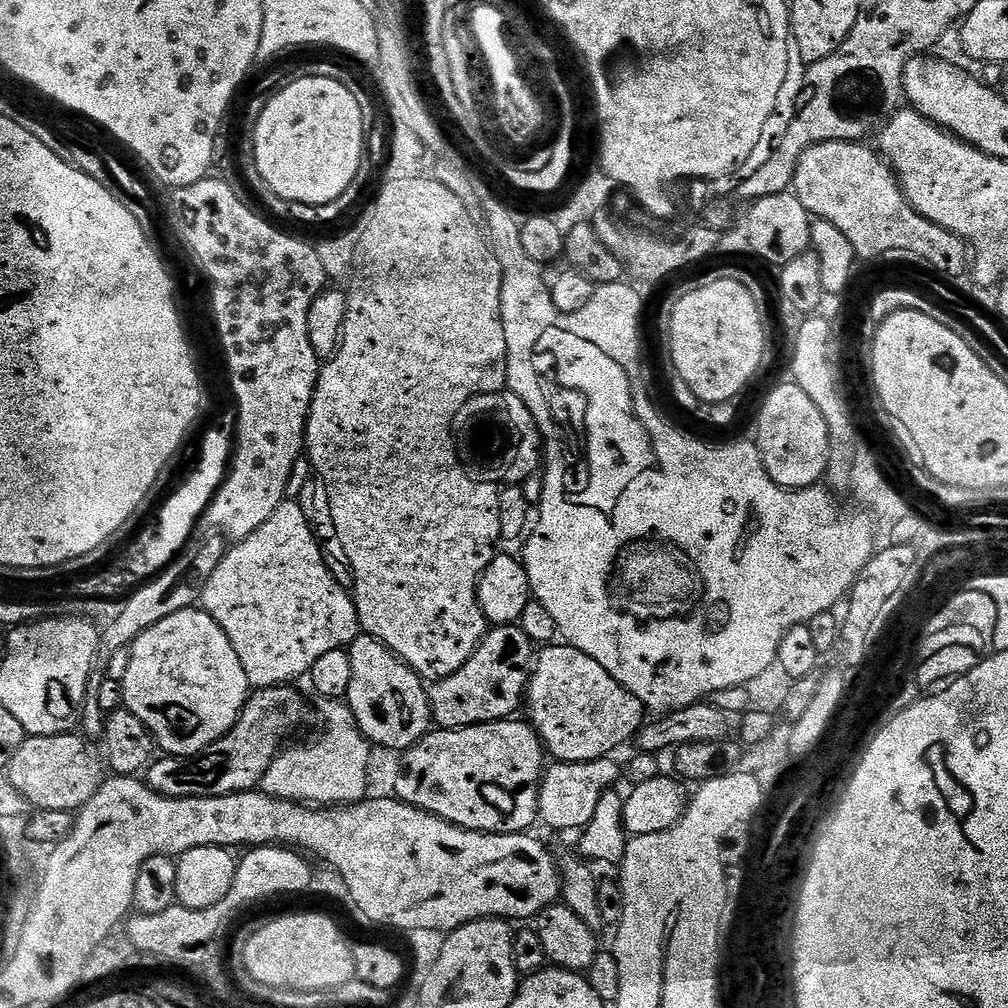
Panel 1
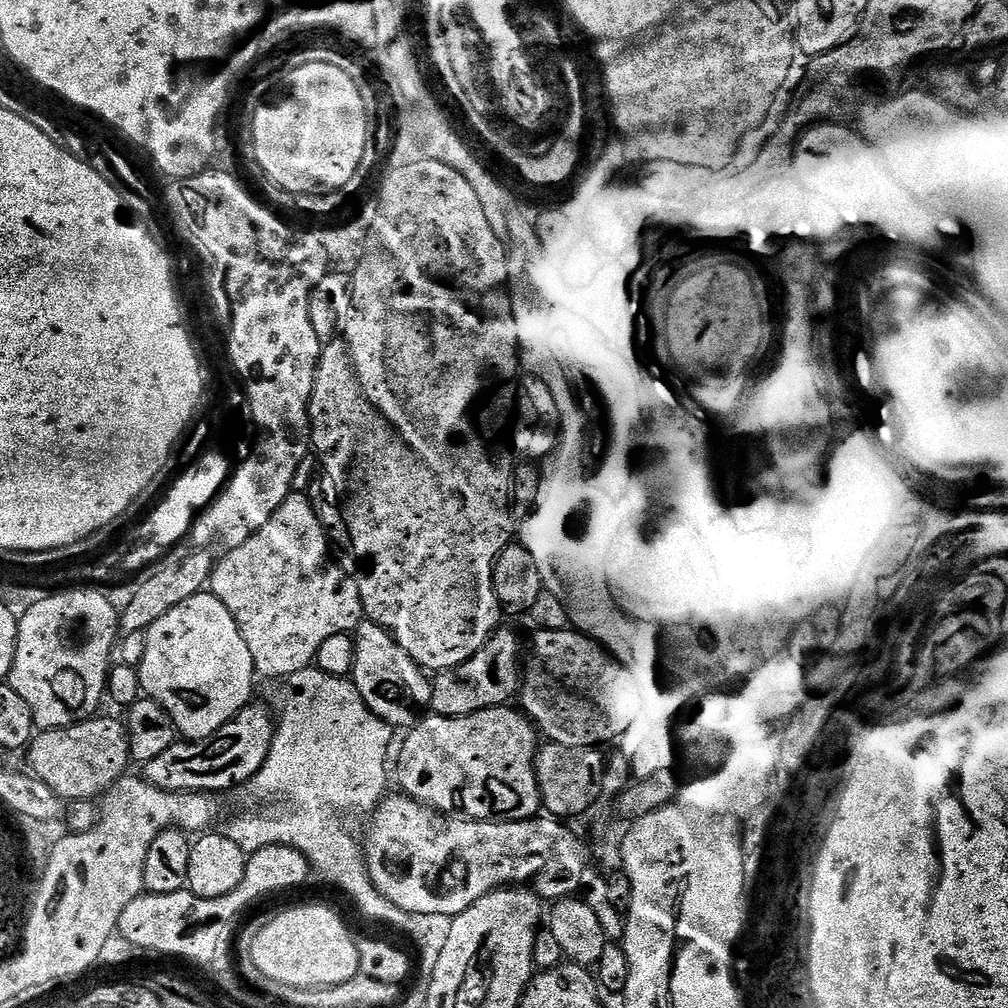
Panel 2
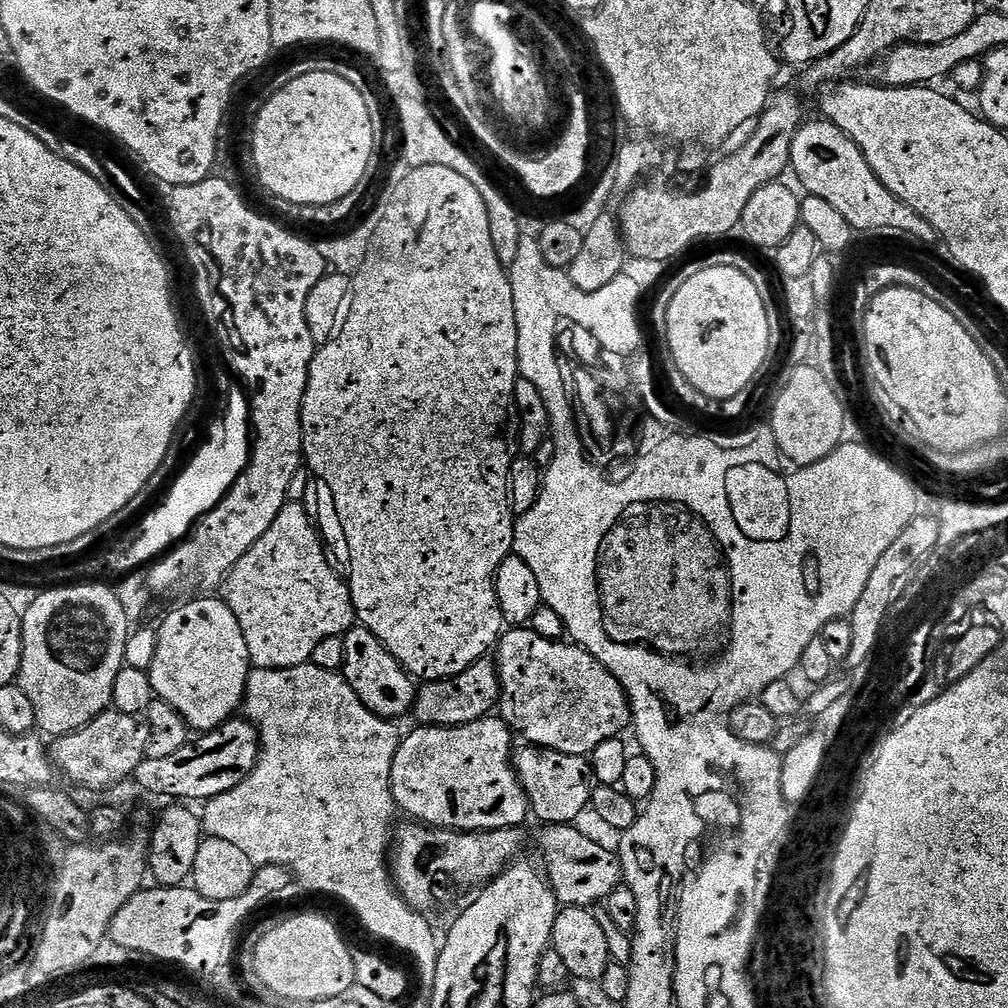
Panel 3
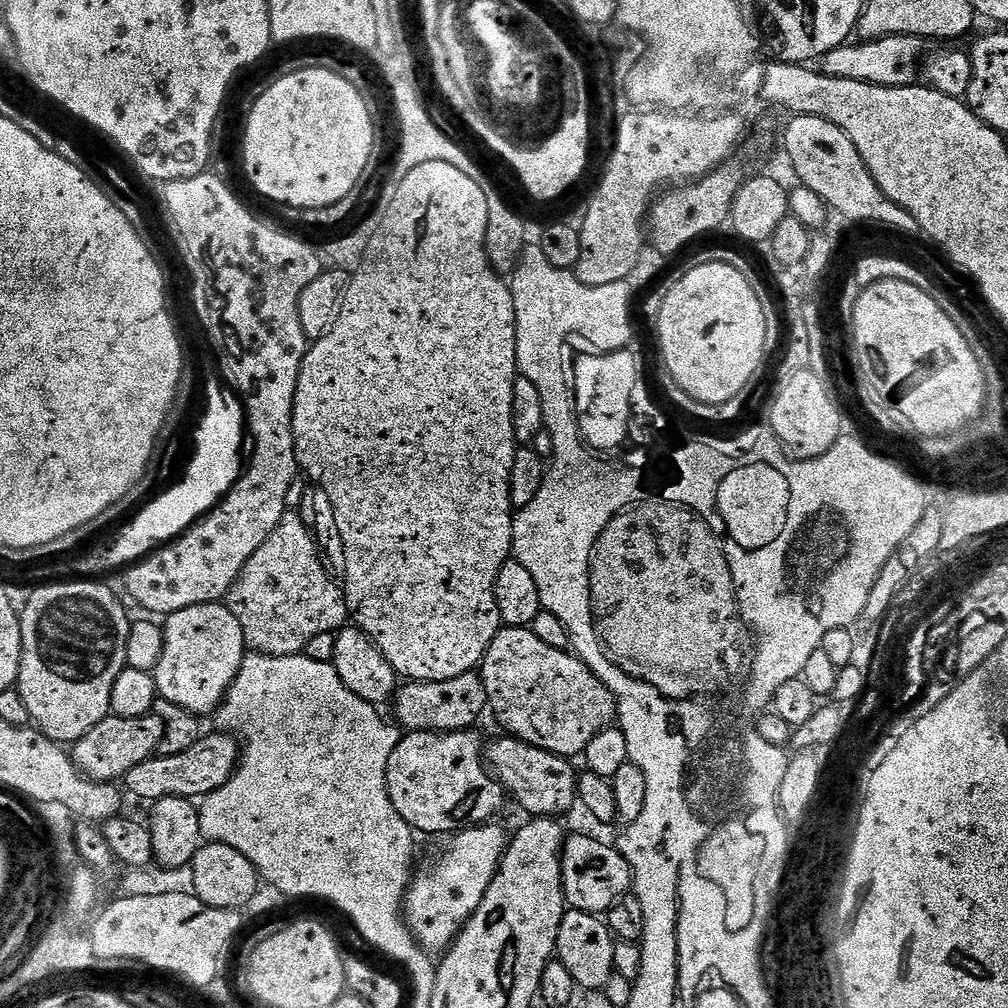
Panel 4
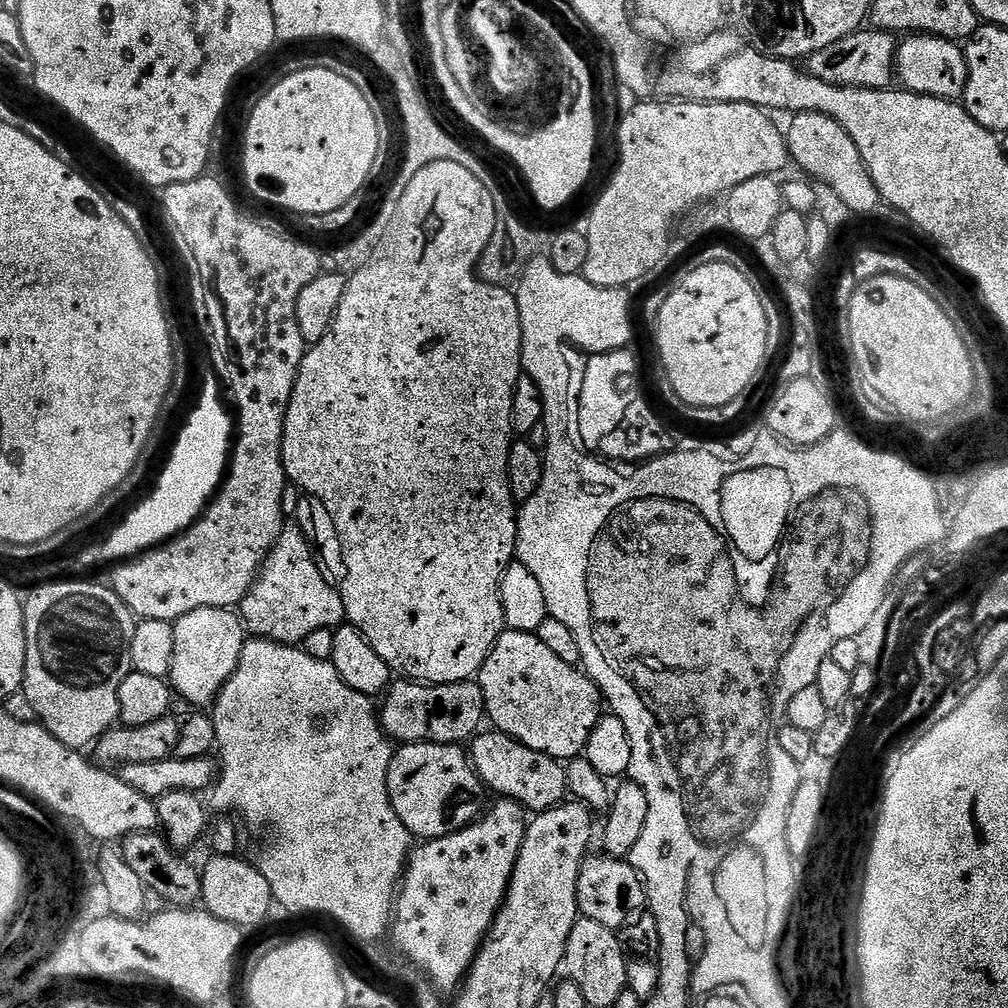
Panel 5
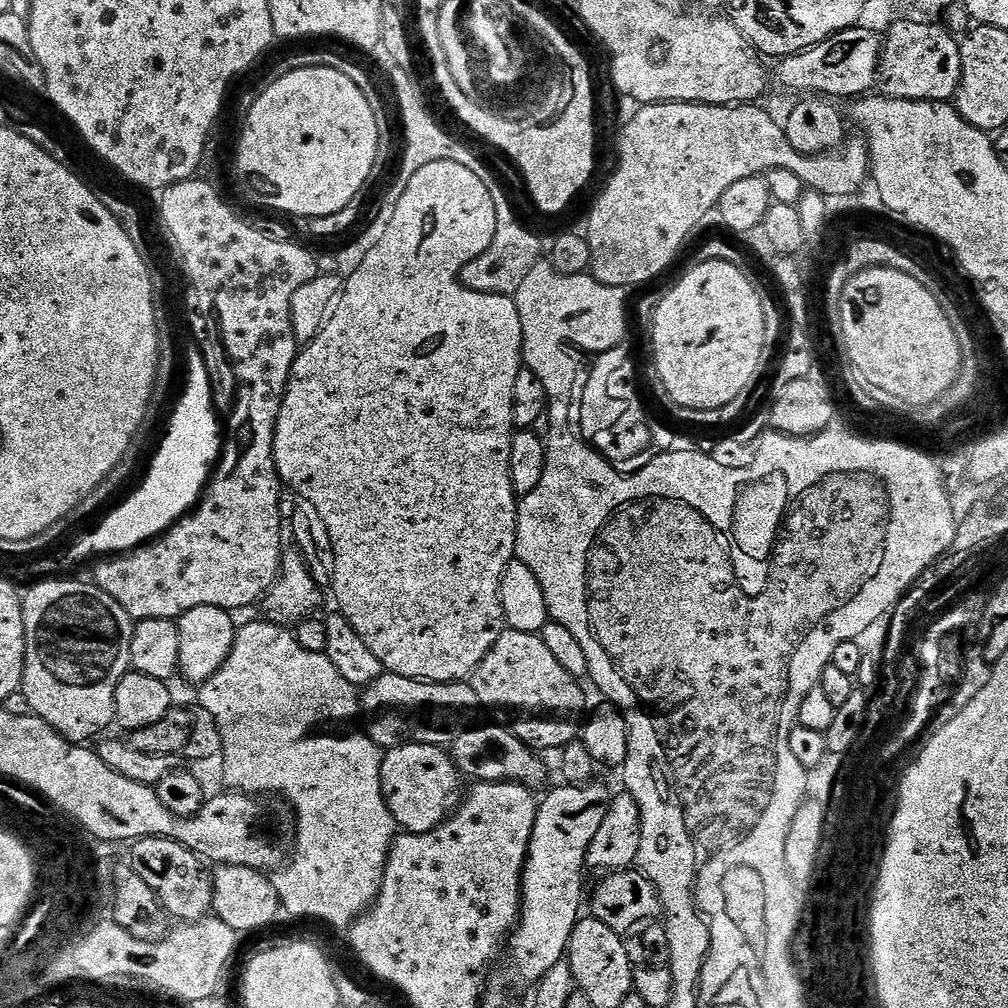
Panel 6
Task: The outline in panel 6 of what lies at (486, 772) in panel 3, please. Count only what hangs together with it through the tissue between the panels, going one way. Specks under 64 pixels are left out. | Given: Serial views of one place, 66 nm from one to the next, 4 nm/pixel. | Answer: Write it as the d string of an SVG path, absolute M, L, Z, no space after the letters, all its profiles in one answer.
M402 742L397 748L390 748L384 752L382 794L386 798L386 806L390 814L404 832L429 832L443 824L462 803L460 783L462 783L460 771L456 769L456 763L443 747L434 744Z

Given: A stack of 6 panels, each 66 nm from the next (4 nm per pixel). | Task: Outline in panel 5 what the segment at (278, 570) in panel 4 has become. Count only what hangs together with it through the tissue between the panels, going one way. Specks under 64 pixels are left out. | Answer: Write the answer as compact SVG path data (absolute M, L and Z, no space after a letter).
M294 524L285 525L276 539L267 558L264 560L251 590L238 605L238 612L245 629L257 639L277 640L279 644L299 645L308 634L322 628L335 629L345 621L345 604L342 602L339 589L330 585L321 574L320 568L313 558L312 548Z

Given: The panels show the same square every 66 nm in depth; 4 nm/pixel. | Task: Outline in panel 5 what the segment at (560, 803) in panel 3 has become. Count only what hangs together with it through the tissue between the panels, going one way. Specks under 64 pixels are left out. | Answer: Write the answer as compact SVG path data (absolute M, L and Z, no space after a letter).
M484 730L473 736L470 741L470 759L472 769L489 793L497 792L497 797L515 800L529 813L555 808L569 795L565 765L561 761L538 750L530 750L530 746L510 738L505 732Z

